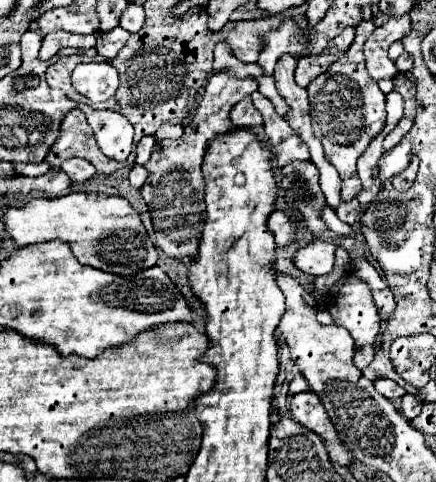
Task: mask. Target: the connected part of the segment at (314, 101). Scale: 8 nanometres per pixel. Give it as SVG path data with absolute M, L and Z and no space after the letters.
M373 19L361 21L357 25L357 33L349 51L339 61L335 61L321 77L315 77L307 87L313 133L317 139L321 139L327 161L339 171L339 177L343 179L343 201L353 201L361 193L361 181L355 169L357 159L385 125L385 95L377 87L377 81L367 75L363 61L363 43L373 31Z

